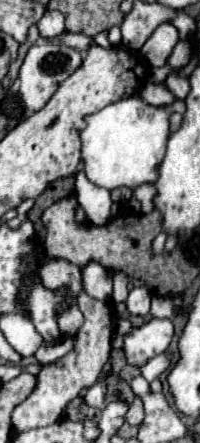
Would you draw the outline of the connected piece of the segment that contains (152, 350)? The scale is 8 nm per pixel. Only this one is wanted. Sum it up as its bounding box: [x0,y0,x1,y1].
[124,319,174,365]

